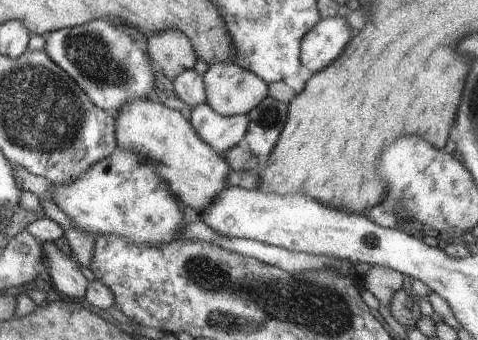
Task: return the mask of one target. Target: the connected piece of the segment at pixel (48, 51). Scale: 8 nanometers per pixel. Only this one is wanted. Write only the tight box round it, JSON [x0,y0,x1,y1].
[43,19,156,114]

